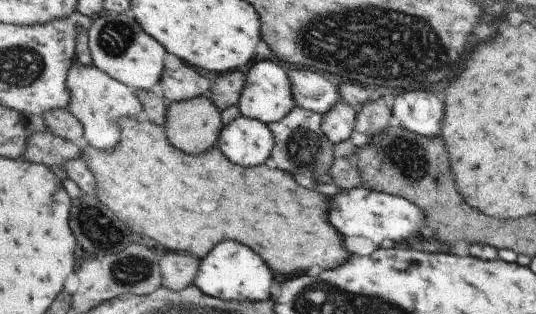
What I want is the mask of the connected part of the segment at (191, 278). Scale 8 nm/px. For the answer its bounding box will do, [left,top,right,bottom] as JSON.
[160,253,201,291]

